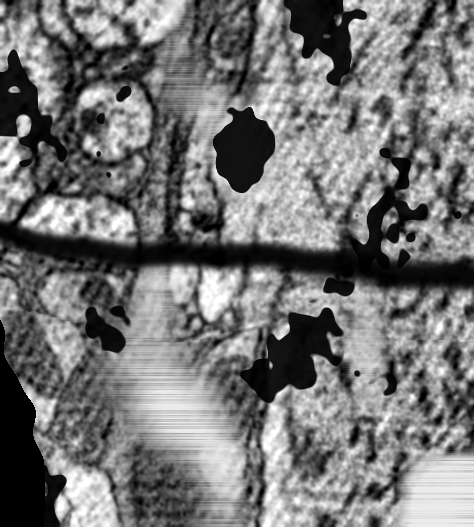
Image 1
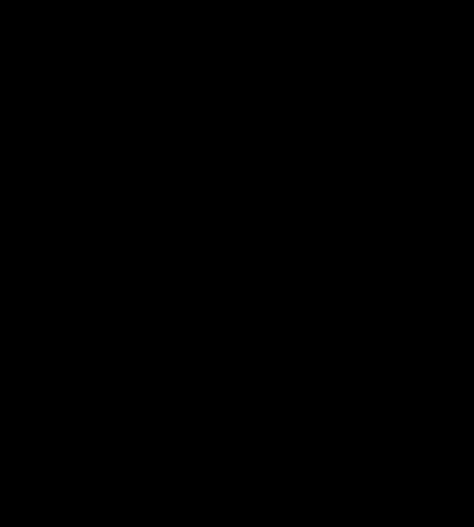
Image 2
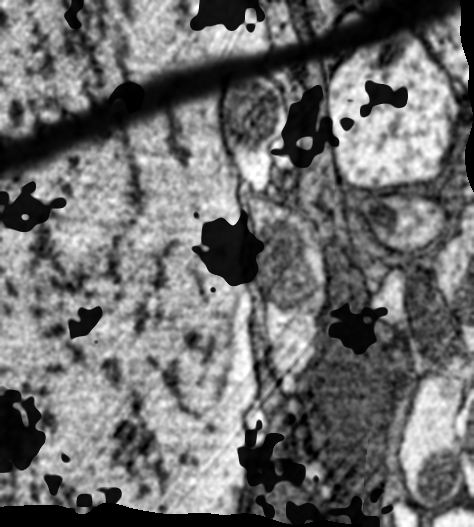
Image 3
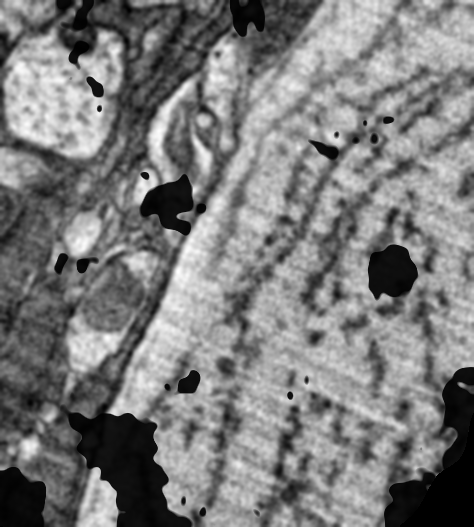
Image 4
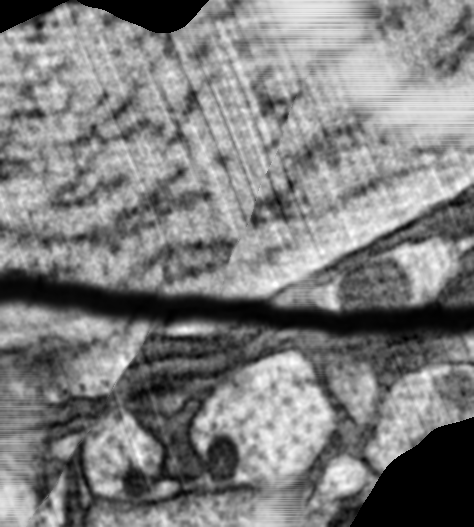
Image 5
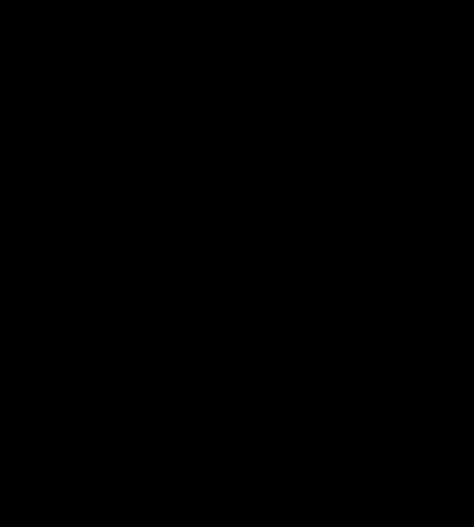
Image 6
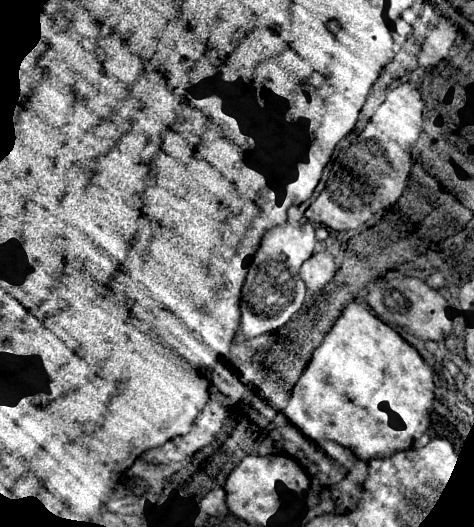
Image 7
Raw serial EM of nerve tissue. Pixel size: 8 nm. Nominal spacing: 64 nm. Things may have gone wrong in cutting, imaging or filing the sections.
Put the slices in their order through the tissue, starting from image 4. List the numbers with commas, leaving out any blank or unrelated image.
4, 5, 3, 1, 7

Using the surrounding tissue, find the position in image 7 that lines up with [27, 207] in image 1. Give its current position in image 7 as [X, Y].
[385, 455]

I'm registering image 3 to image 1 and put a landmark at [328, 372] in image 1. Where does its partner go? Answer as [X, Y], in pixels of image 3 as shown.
[183, 253]

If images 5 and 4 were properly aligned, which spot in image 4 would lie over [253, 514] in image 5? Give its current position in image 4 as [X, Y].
[19, 16]

